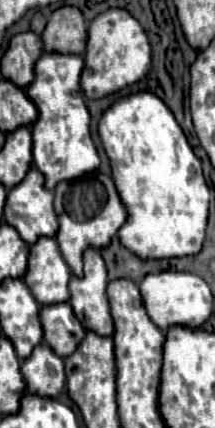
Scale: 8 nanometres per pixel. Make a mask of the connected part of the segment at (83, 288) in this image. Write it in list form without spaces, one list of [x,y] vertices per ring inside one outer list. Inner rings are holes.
[[[87,247],[83,253],[83,277],[71,277],[69,305],[77,319],[85,323],[85,329],[99,335],[113,335],[113,319],[107,301],[107,269],[101,253],[95,247]]]

